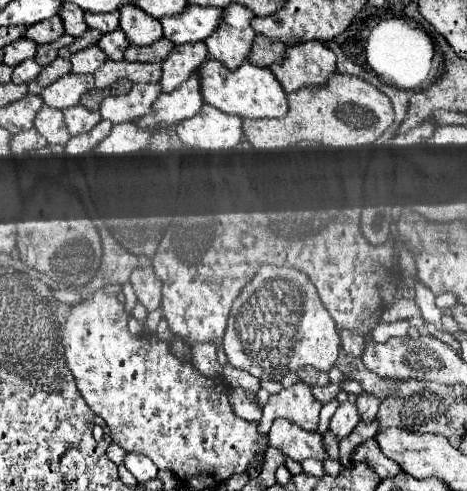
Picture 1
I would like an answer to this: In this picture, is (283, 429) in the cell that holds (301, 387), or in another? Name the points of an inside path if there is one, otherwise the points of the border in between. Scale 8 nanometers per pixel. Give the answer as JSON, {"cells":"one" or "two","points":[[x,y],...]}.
{"cells":"two","points":[[268,433],[277,418],[290,420],[303,430],[317,432]]}

